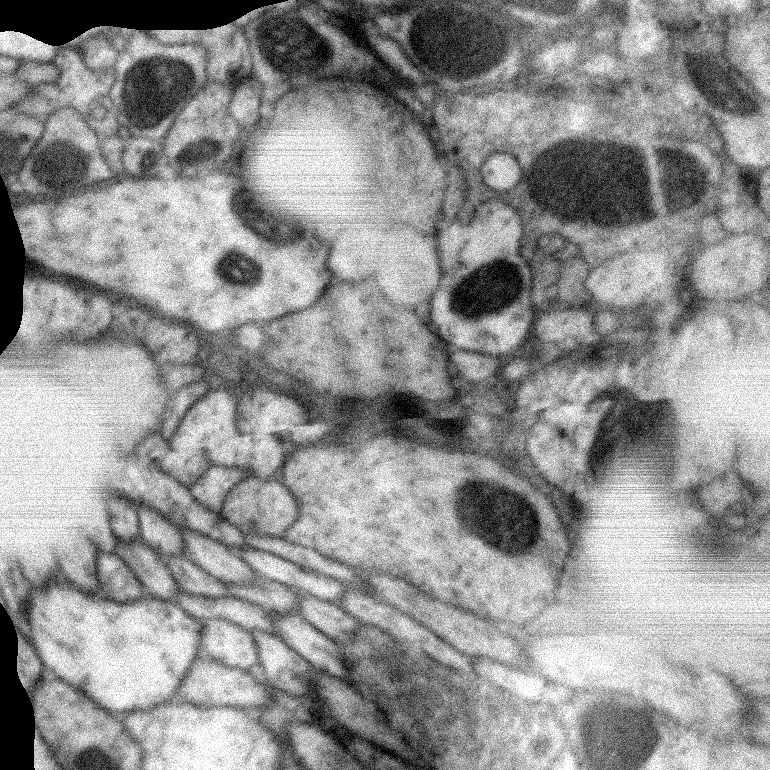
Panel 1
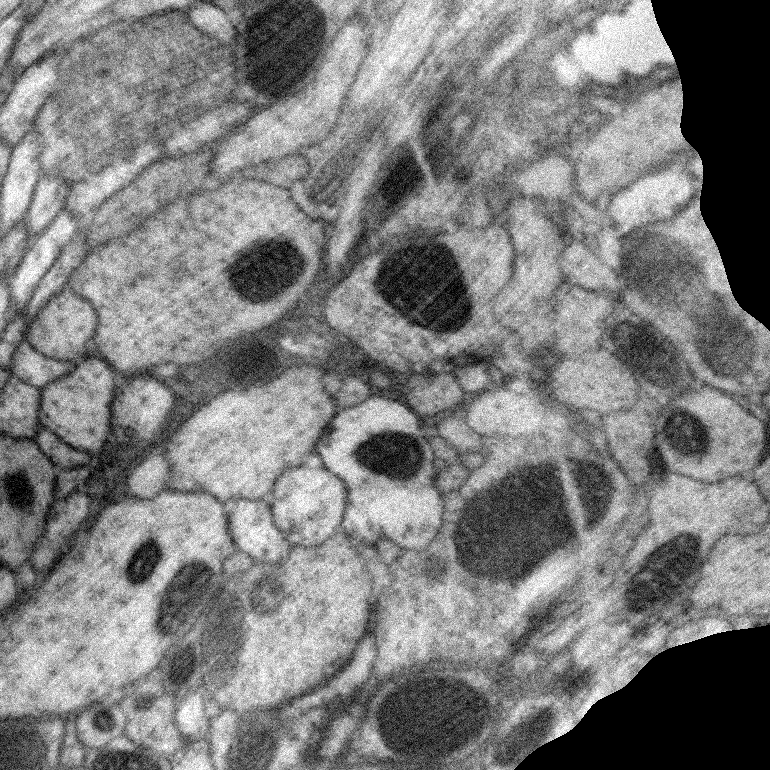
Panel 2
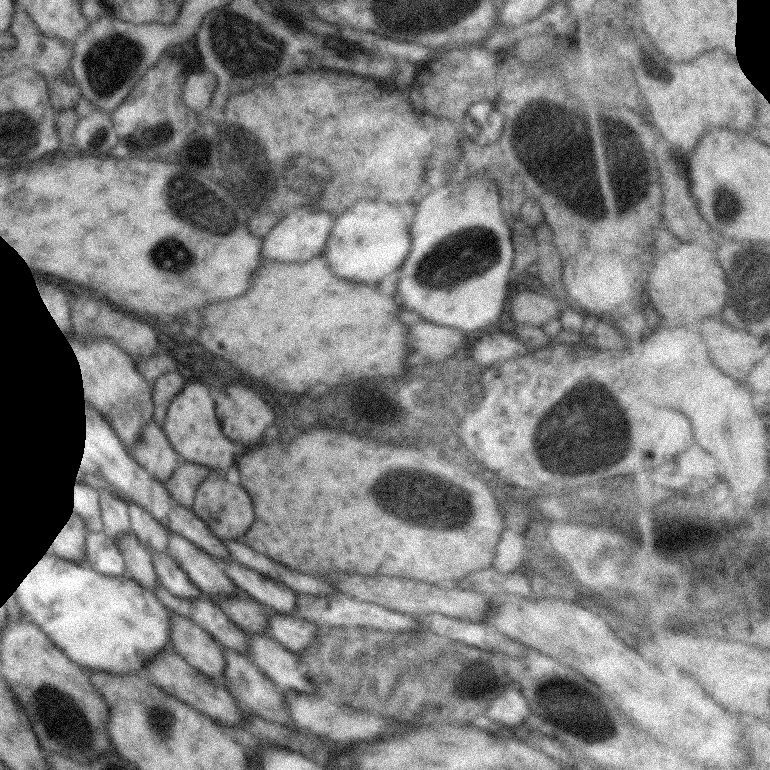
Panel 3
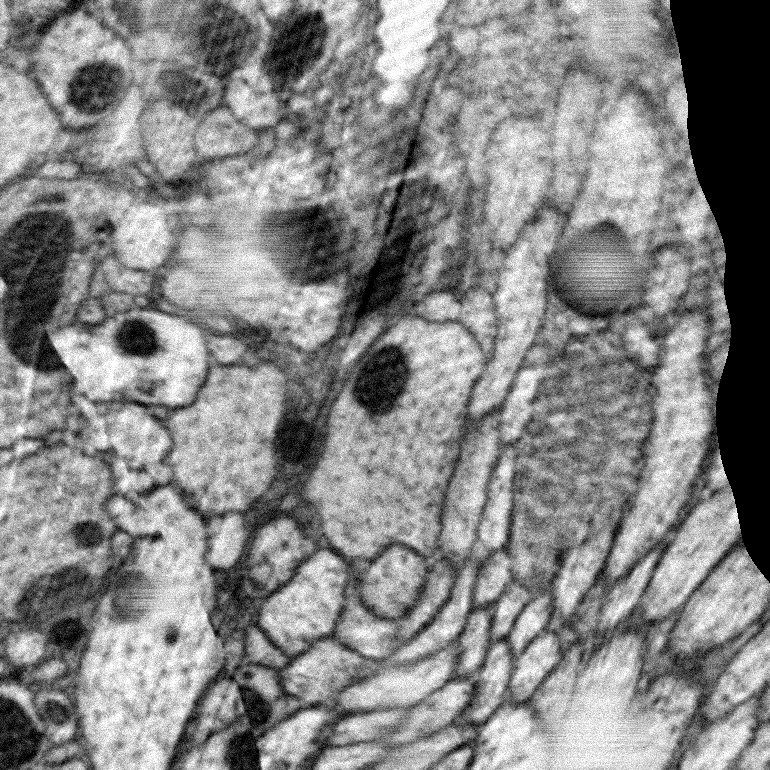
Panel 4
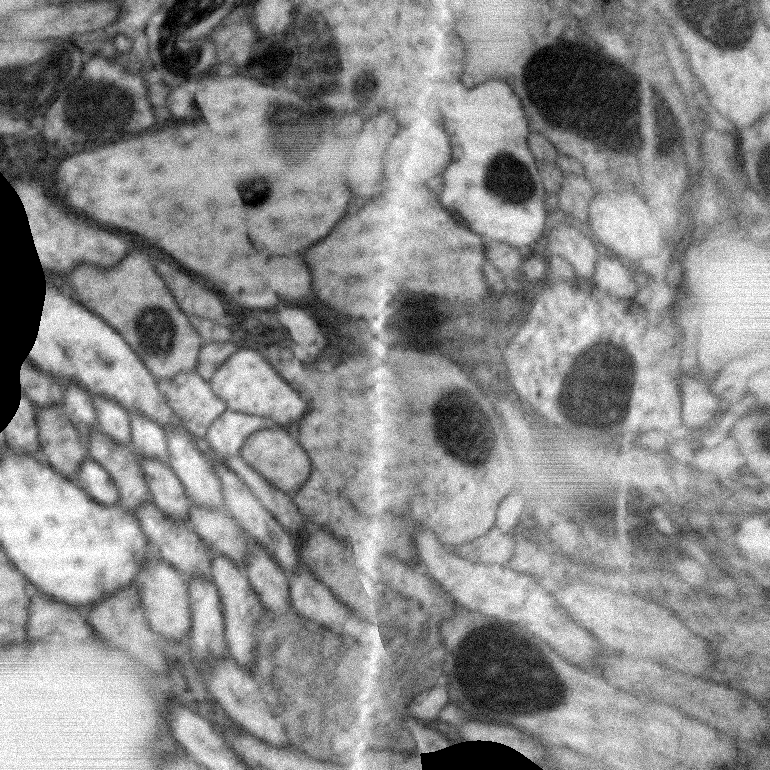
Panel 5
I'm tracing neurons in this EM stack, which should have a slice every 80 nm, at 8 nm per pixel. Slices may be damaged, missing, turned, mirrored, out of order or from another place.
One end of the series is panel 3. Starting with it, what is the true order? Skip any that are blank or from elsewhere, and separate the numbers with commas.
3, 1, 2, 5, 4

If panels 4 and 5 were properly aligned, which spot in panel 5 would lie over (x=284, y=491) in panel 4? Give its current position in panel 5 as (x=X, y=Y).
(x=348, y=331)

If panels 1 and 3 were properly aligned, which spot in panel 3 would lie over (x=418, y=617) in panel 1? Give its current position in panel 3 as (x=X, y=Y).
(x=346, y=594)

